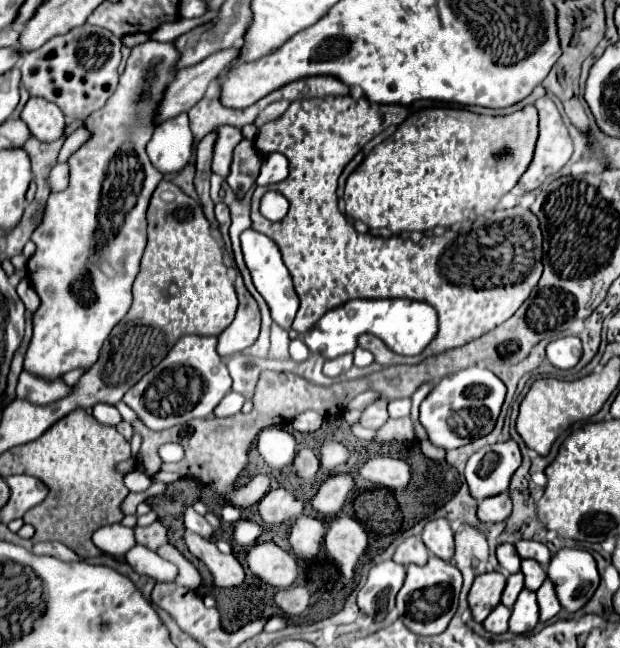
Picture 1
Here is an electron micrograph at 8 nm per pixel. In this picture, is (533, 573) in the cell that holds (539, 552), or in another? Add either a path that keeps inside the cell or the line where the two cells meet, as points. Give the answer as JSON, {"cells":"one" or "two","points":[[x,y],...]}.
{"cells":"two","points":[[521,559],[533,559],[534,561],[537,561],[545,570],[547,570]]}

